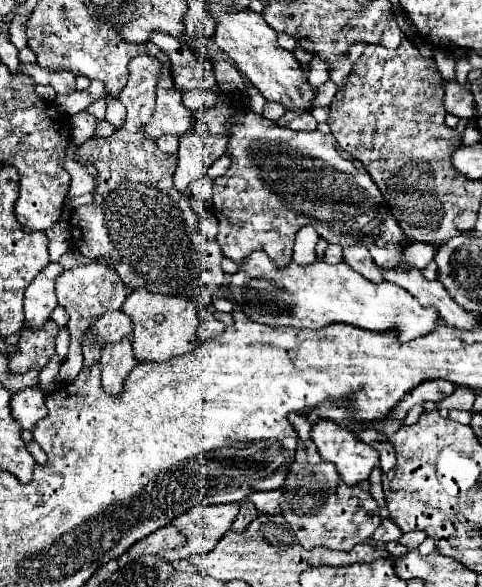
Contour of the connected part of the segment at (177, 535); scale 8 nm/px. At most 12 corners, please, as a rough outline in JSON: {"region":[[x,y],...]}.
{"region":[[173,526],[135,542],[121,558],[125,566],[143,554],[157,554],[179,548],[185,538]]}

